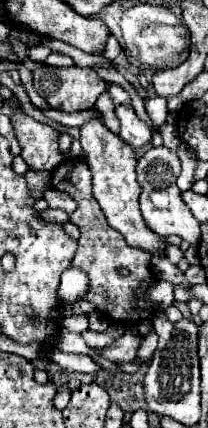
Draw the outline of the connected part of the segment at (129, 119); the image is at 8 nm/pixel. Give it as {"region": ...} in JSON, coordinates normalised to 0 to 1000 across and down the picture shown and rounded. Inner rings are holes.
{"region":[[[529,199],[519,217],[538,222],[538,236],[558,250],[558,273],[577,278],[577,297],[587,297],[577,325],[606,329],[644,348],[683,348],[692,339],[712,339],[721,320],[731,320],[731,301],[654,273],[644,255],[625,245],[615,217],[567,199]]]}

